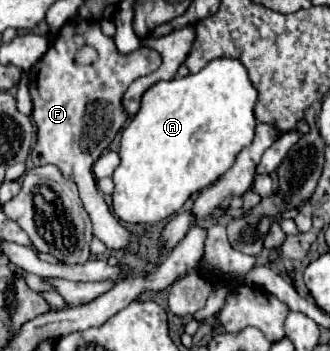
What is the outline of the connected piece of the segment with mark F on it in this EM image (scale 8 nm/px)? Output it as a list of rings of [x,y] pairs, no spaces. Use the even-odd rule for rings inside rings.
[[[75,16],[59,30],[45,56],[29,70],[29,92],[35,106],[31,116],[39,126],[37,144],[31,150],[31,160],[35,166],[55,164],[61,170],[63,178],[77,184],[81,202],[93,224],[93,234],[107,248],[125,248],[129,244],[129,230],[125,230],[121,222],[109,212],[103,194],[95,186],[91,168],[129,118],[127,112],[123,112],[123,92],[133,80],[155,72],[159,64],[161,56],[151,48],[139,48],[131,54],[119,54],[113,38],[107,38],[101,32],[99,22]],[[83,44],[91,44],[99,52],[97,62],[91,66],[73,64],[75,52]]]

